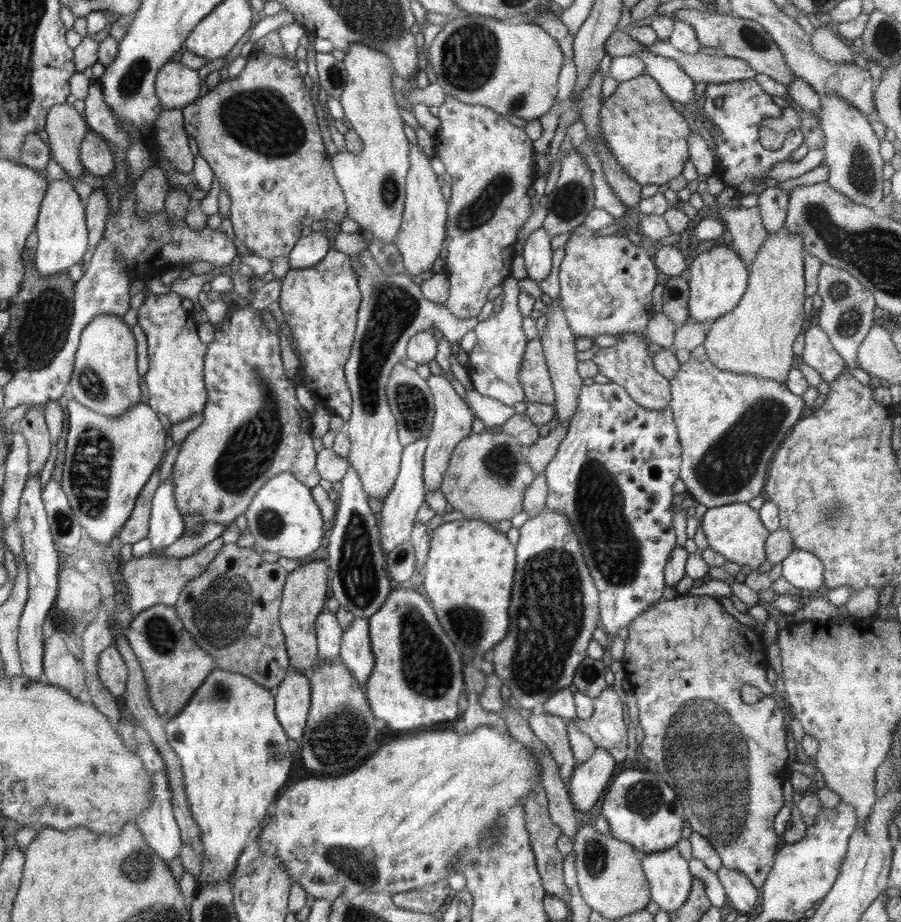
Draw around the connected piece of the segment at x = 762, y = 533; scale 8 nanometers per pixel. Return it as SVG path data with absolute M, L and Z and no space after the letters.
M736 502L708 507L703 514L701 525L709 547L722 554L727 561L741 566L747 564L752 570L758 570L758 566L765 561L765 542L770 532L760 520L759 512L752 509L748 503Z

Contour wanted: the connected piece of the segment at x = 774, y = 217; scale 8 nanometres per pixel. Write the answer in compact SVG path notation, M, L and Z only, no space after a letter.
M777 185L766 188L758 197L758 209L763 228L767 233L780 231L785 227L789 205L788 194Z

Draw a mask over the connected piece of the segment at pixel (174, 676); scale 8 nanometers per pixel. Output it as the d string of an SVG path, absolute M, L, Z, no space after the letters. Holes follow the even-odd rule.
M160 604L139 612L131 621L126 639L140 662L148 685L150 701L162 720L170 719L182 711L204 679L216 668L212 656L198 647L192 635L184 629L174 607ZM170 690L180 690L176 702L172 702L170 696L174 694Z

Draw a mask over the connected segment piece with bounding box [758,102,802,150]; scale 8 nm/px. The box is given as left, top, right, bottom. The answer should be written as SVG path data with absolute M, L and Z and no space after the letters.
M784 102L781 103L782 115L776 118L766 116L762 119L758 130L758 141L766 150L780 150L787 134L792 129L800 129L802 126L802 120L800 120L798 112Z

